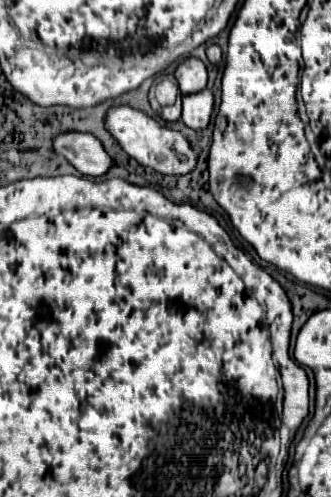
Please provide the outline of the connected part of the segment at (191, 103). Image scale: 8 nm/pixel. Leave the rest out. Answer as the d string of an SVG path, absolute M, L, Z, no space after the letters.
M203 89L201 93L193 93L191 97L183 97L181 121L193 131L201 131L211 121L213 105L215 105L215 101L213 101L213 93L209 89Z

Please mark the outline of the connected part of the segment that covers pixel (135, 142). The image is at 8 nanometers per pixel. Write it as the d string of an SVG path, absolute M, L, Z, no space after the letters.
M127 105L113 107L105 117L105 125L107 125L109 133L121 143L121 147L125 149L127 155L131 155L141 165L151 167L153 171L157 171L161 175L177 175L177 177L189 175L197 165L197 155L191 149L187 137L175 129L163 127L159 121L147 117L143 111L131 109Z

